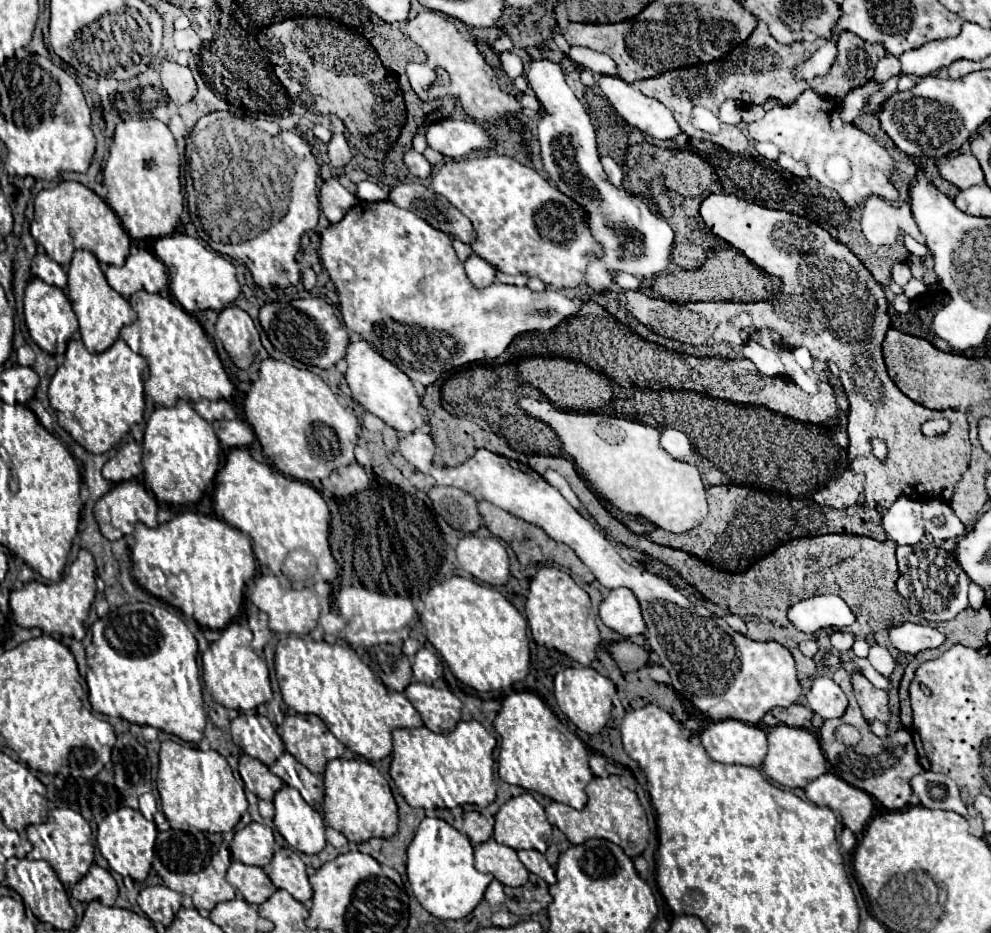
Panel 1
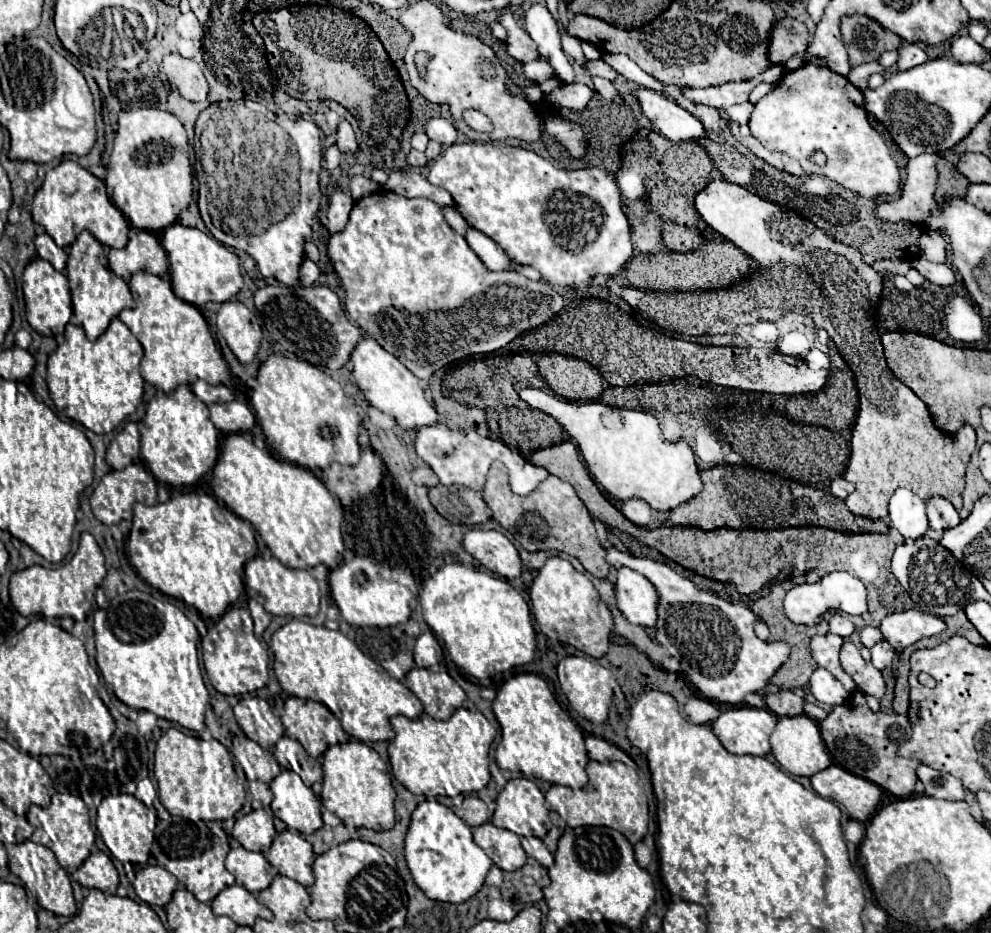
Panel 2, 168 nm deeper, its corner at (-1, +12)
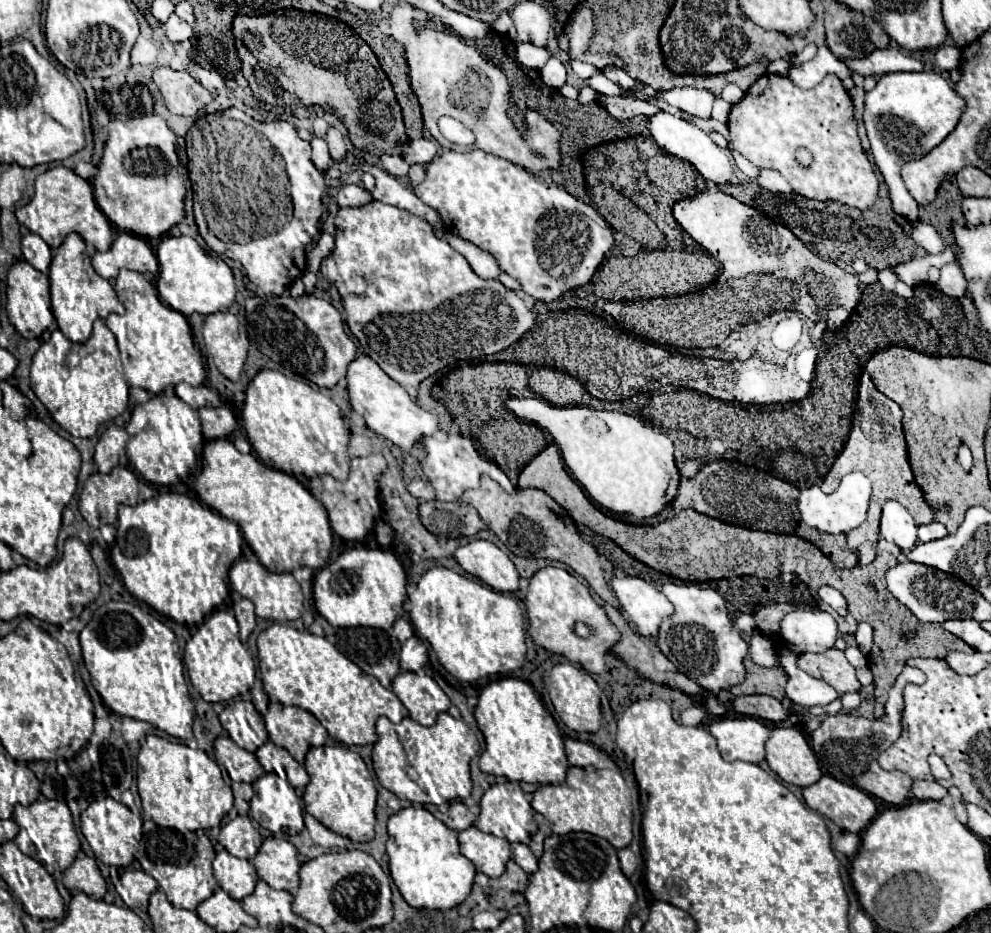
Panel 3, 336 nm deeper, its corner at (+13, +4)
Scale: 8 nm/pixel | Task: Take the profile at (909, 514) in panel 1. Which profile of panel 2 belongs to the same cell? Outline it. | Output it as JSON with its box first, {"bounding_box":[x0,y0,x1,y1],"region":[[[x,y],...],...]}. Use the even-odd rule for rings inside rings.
{"bounding_box":[890,488,928,538],"region":[[[898,488],[890,498],[890,526],[904,538],[922,538],[928,530],[924,502],[906,488]]]}

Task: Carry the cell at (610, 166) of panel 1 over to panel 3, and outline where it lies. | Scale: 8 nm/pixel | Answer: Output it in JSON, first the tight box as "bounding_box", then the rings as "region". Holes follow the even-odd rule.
{"bounding_box":[414,150,614,302],"region":[[[450,150],[436,156],[426,166],[426,178],[414,188],[414,194],[440,214],[448,232],[458,234],[460,238],[490,252],[502,272],[516,278],[528,296],[542,302],[552,302],[564,292],[588,284],[598,266],[610,256],[614,248],[612,228],[592,204],[578,200],[576,196],[566,192],[564,186],[546,182],[526,168],[520,168],[504,158],[482,150]]]}

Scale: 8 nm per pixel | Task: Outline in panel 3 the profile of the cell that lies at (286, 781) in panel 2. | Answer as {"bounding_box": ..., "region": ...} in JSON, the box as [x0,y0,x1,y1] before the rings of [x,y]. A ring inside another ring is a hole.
{"bounding_box":[250,774,304,836],"region":[[[264,774],[253,789],[250,809],[254,816],[268,818],[265,828],[278,836],[294,836],[304,830],[302,802],[288,780],[278,774]]]}

